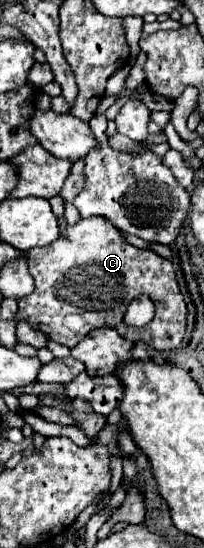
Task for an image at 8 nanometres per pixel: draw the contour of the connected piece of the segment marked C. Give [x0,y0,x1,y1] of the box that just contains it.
[18,215,188,351]

